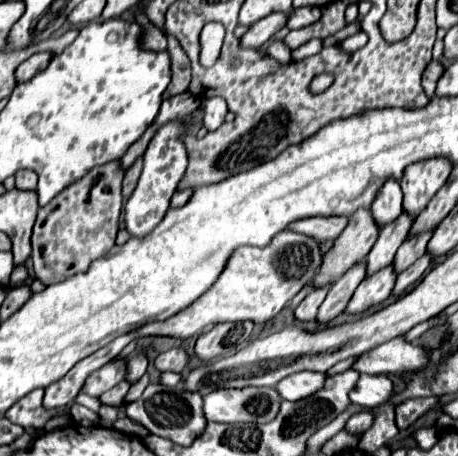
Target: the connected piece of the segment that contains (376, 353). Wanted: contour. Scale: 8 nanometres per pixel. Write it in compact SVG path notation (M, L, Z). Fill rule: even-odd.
M394 338L364 352L352 370L360 374L396 374L396 372L416 372L430 362L430 356L416 344L404 338Z

